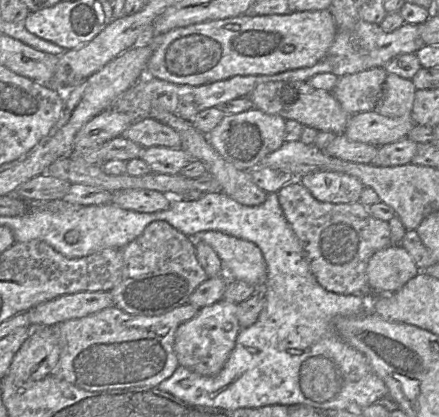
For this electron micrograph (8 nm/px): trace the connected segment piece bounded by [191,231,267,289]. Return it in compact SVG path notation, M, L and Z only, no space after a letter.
M202 231L192 236L194 242L203 241L210 245L222 263L222 274L228 280L242 280L260 289L267 276L267 266L260 248L248 240L240 239L219 231Z

